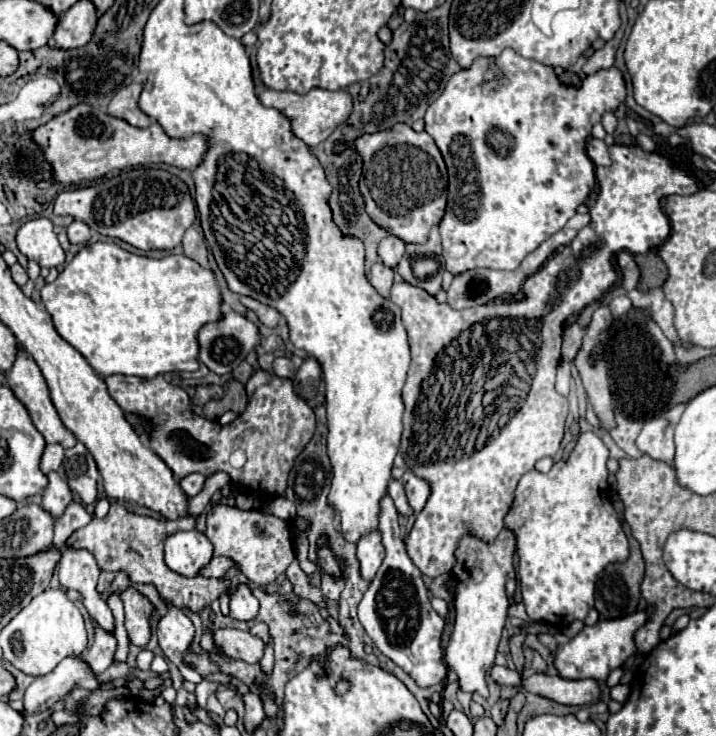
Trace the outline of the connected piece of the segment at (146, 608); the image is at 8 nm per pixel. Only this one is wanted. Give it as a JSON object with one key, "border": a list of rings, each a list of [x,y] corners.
{"border":[[[135,587],[121,591],[121,601],[125,605],[125,629],[129,633],[129,641],[137,647],[145,647],[151,639],[153,603]]]}

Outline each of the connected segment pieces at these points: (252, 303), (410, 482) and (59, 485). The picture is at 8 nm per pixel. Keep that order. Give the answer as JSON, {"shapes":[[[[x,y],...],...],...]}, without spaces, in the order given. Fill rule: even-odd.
{"shapes":[[[[241,297],[241,303],[243,303],[247,309],[255,311],[255,315],[261,319],[263,325],[267,325],[267,327],[271,327],[271,329],[277,327],[277,323],[279,323],[279,319],[281,319],[281,313],[279,313],[277,309],[273,309],[273,307],[269,307],[269,305],[263,305],[263,303],[259,303],[259,301],[251,299],[251,297]]],[[[405,471],[405,475],[403,475],[403,485],[405,485],[405,491],[407,491],[409,505],[413,507],[415,513],[419,513],[419,511],[425,507],[429,495],[431,495],[429,483],[427,483],[425,479],[417,477],[413,471]]],[[[47,473],[47,479],[49,483],[41,493],[43,509],[49,511],[53,517],[57,517],[61,515],[61,511],[65,511],[65,507],[69,505],[69,499],[73,499],[73,493],[69,485],[59,477],[59,473]]]]}

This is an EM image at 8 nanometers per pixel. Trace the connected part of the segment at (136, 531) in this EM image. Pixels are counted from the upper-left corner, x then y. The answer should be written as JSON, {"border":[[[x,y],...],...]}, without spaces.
{"border":[[[217,471],[209,475],[203,483],[203,489],[199,491],[197,497],[191,497],[189,503],[189,515],[177,521],[161,521],[153,517],[141,517],[135,513],[129,513],[121,503],[111,503],[109,515],[103,519],[93,517],[85,527],[73,531],[69,539],[65,541],[67,547],[71,549],[87,549],[95,555],[99,567],[103,571],[125,571],[129,573],[133,583],[153,583],[161,595],[161,599],[177,609],[189,609],[195,615],[199,615],[203,609],[207,609],[213,601],[217,601],[223,593],[233,593],[233,583],[229,579],[207,579],[207,577],[197,577],[197,579],[181,579],[181,575],[169,571],[163,561],[163,543],[167,535],[173,535],[177,531],[189,531],[195,525],[195,519],[199,513],[207,507],[211,497],[223,489],[225,485],[231,485],[231,477],[225,471]]]}

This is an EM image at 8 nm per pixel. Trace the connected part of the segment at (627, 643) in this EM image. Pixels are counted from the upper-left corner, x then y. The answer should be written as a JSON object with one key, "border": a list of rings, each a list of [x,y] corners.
{"border":[[[647,605],[645,609],[635,611],[631,615],[625,615],[619,619],[603,619],[591,627],[583,627],[581,633],[577,633],[569,643],[565,643],[561,649],[555,651],[555,665],[559,669],[559,675],[565,679],[591,677],[599,683],[607,681],[607,677],[613,669],[621,667],[631,655],[637,653],[635,633],[647,621],[651,621],[651,615],[653,615],[653,607]]]}

